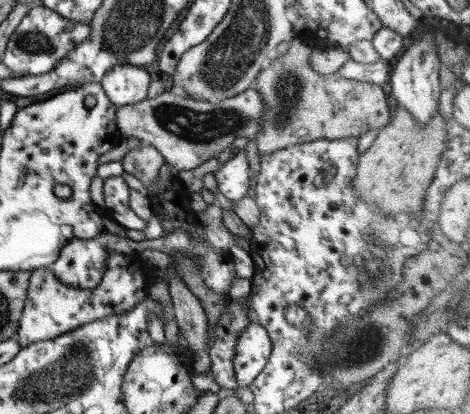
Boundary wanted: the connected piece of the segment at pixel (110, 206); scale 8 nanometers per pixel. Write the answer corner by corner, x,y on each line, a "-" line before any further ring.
123,175
107,177
103,180
103,200
105,211
125,229
139,231
147,227
147,222
139,219
128,206
130,184
125,185

